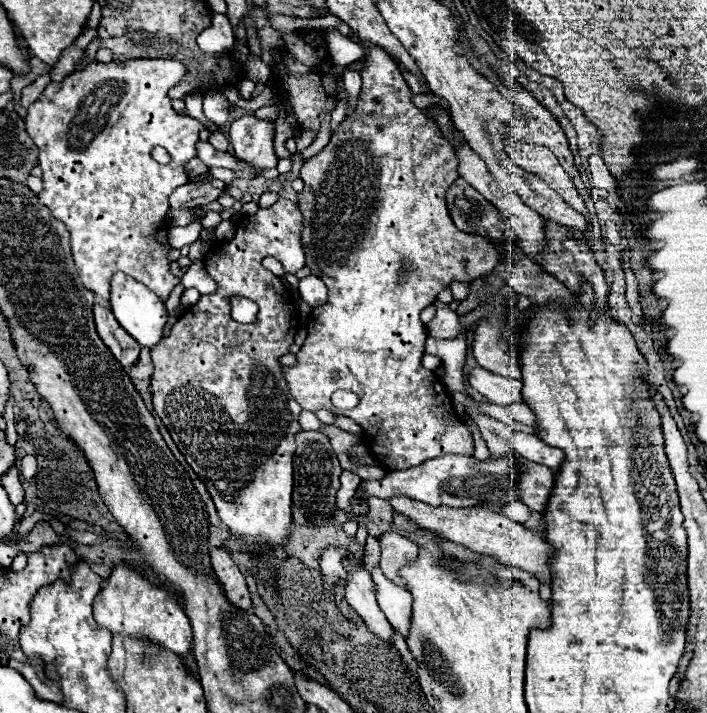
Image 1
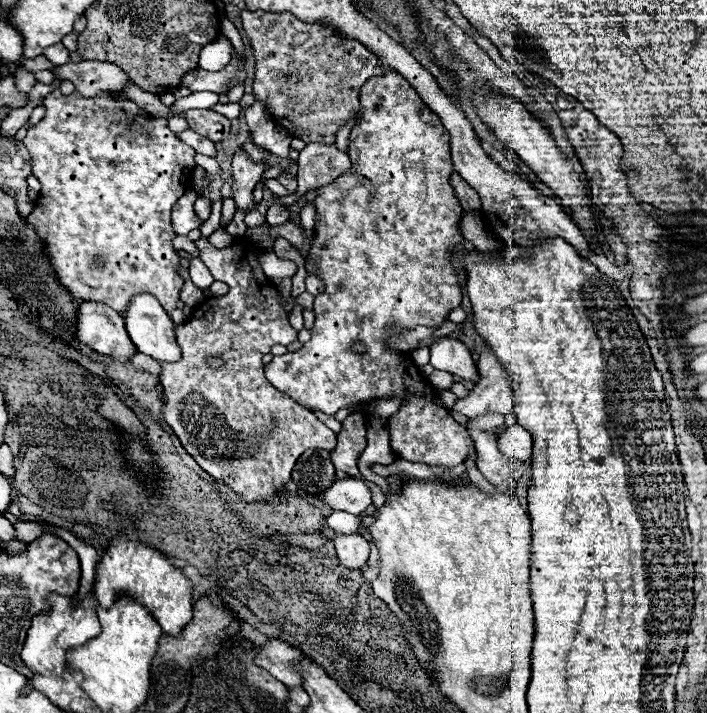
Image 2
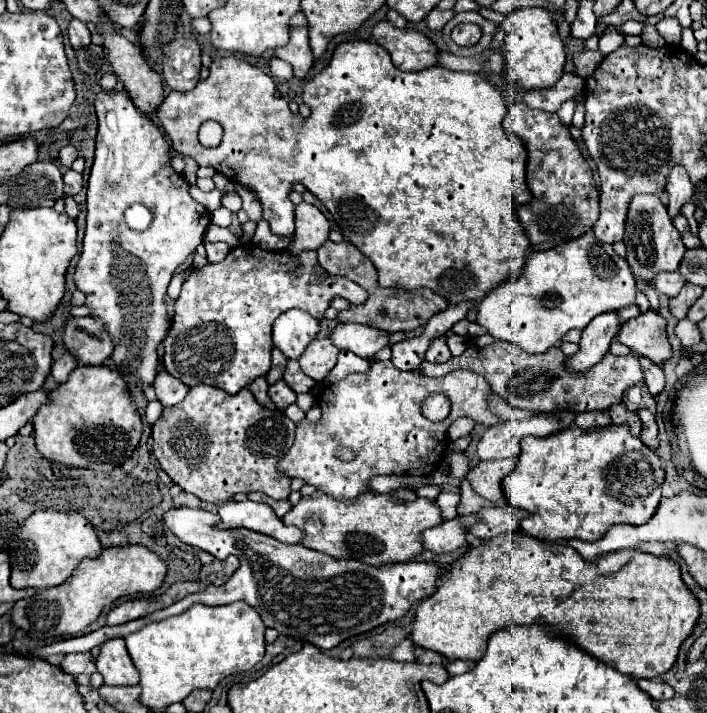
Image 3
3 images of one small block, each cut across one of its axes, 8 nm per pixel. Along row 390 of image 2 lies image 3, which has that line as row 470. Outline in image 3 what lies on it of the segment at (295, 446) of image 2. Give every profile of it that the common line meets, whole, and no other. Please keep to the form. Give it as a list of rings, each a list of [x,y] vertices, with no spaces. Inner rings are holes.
[[[198,384],[188,392],[188,396],[170,408],[164,408],[158,422],[152,426],[152,454],[156,456],[160,468],[184,490],[198,496],[210,504],[228,502],[234,494],[244,492],[264,492],[276,500],[290,496],[290,478],[280,476],[278,462],[290,450],[294,442],[296,424],[280,410],[268,410],[256,402],[248,388],[238,394],[226,394],[216,386]]]

